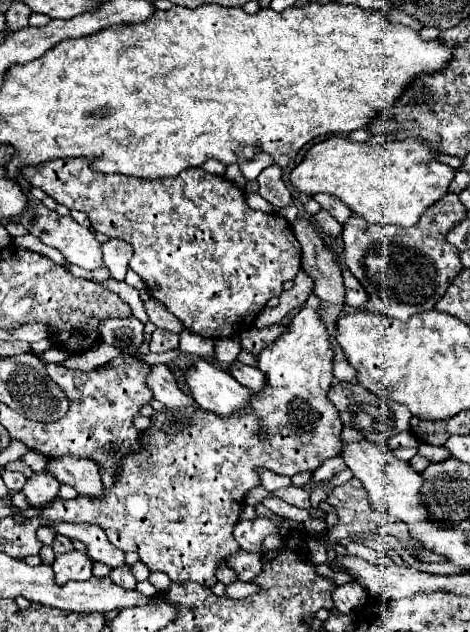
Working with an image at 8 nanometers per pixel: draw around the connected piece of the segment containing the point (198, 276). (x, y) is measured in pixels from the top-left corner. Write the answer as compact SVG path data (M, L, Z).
M71 158L71 164L39 164L39 166L27 166L23 168L23 176L37 188L43 188L49 196L53 196L59 204L65 204L71 210L81 210L89 216L91 220L91 228L95 232L103 232L107 236L121 236L123 240L127 240L135 250L133 257L129 262L129 267L133 268L147 284L149 294L159 300L161 304L167 306L167 310L171 314L175 314L183 326L189 332L195 332L203 338L229 338L229 336L237 336L245 330L249 330L249 326L255 322L255 318L259 316L259 312L265 308L267 300L273 296L279 296L283 292L283 282L293 280L301 268L301 246L293 236L291 224L287 220L283 220L279 214L265 214L259 210L251 210L245 204L245 192L241 188L237 188L233 182L229 182L223 176L215 176L205 172L203 168L189 168L183 170L177 178L155 178L155 180L147 180L147 178L131 178L131 176L123 176L123 174L97 174L93 170L89 170L89 160L87 158Z

